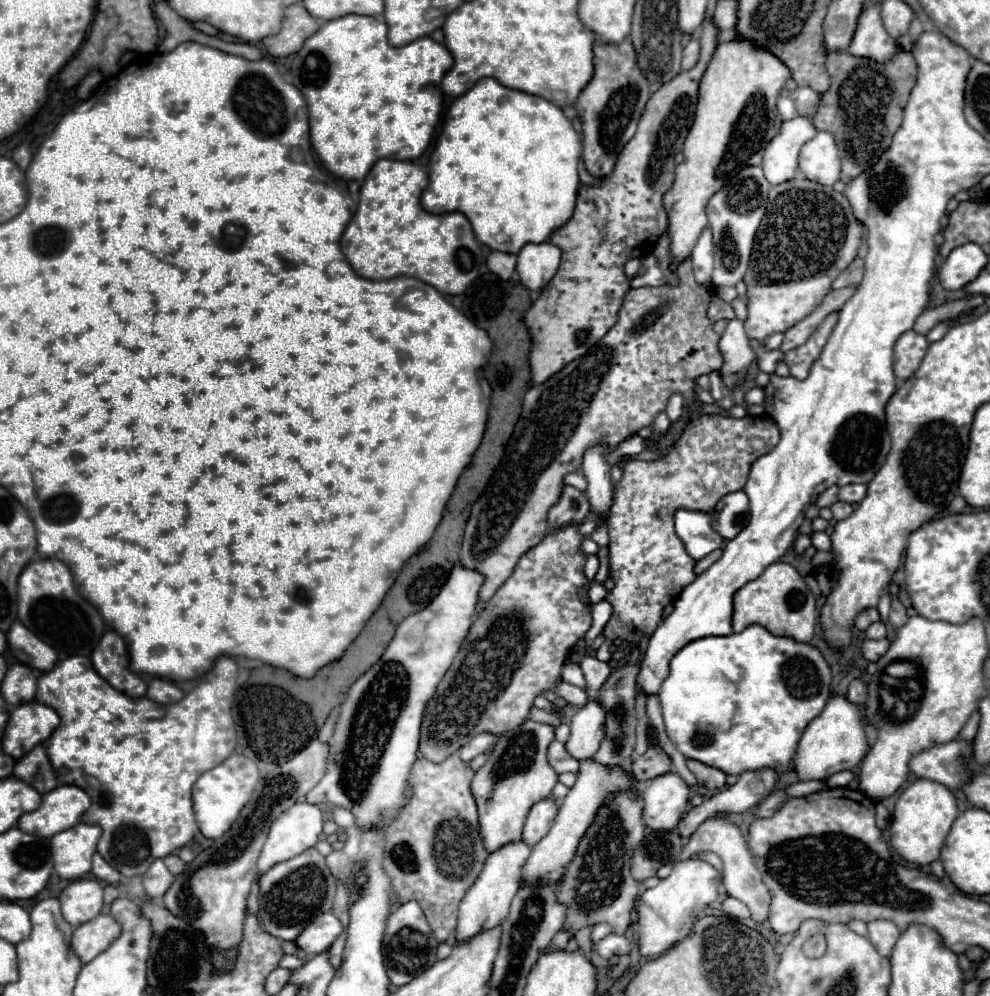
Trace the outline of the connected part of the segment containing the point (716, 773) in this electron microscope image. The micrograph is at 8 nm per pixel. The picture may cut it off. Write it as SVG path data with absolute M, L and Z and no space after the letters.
M688 760L688 768L698 778L698 784L702 784L706 788L724 788L726 786L726 774L720 772L718 768L706 766L696 760Z

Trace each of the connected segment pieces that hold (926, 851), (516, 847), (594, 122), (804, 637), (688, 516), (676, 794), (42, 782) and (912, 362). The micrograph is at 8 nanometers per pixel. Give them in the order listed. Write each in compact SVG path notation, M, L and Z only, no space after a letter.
M918 778L900 794L896 802L890 826L892 832L890 844L906 862L926 866L940 858L944 838L956 816L958 816L958 806L952 790L946 788L944 784Z
M522 840L508 844L508 846L502 846L500 850L488 854L484 870L480 872L480 876L476 878L476 882L472 884L472 888L464 894L464 898L460 902L458 926L456 926L456 944L468 942L468 940L472 940L472 936L480 934L482 930L496 928L506 920L510 902L520 888L522 866L526 864L528 856L530 856L530 848Z
M630 40L622 44L594 44L594 74L576 100L582 122L584 166L590 176L604 178L614 170L614 162L624 144L634 136L638 120L650 100L650 82L636 66L636 52Z
M774 562L756 580L748 582L734 594L732 630L742 632L748 624L760 624L774 636L788 636L796 642L810 642L818 620L816 598L798 570L786 562Z
M676 510L674 512L674 528L678 538L684 542L688 554L694 560L708 556L712 550L722 546L722 536L712 530L710 514L700 510Z
M674 772L662 774L644 784L642 818L646 826L652 830L672 830L686 810L688 794L688 784Z
M36 746L32 752L22 756L14 766L14 776L26 784L32 784L32 788L36 788L40 794L46 794L58 786L56 772L46 756L44 746Z
M914 330L904 332L894 344L894 374L900 380L912 376L912 372L920 366L920 360L924 358L928 346L930 342L922 334Z

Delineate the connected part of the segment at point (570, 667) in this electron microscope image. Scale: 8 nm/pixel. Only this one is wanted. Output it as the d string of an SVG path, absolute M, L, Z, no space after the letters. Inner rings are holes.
M568 662L568 664L562 668L562 676L564 676L566 682L570 682L570 684L574 684L574 686L578 686L578 688L586 688L586 680L578 664L570 664L570 662Z

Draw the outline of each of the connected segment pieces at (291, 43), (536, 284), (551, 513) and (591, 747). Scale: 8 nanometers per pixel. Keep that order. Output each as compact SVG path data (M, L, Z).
M292 4L286 8L286 18L282 22L282 30L274 36L266 36L262 40L264 48L272 56L290 56L298 52L306 38L310 38L318 28L320 20L308 14L308 10L302 4Z
M552 242L542 244L526 244L518 252L518 264L516 272L520 276L520 282L528 290L542 290L548 280L556 274L560 266L560 248L556 248Z
M564 486L560 500L548 510L546 520L548 520L548 526L556 530L570 522L582 522L588 512L590 512L590 504L586 494L572 486Z
M588 702L572 716L566 748L574 760L588 760L598 752L604 738L604 718L604 710L598 702Z

